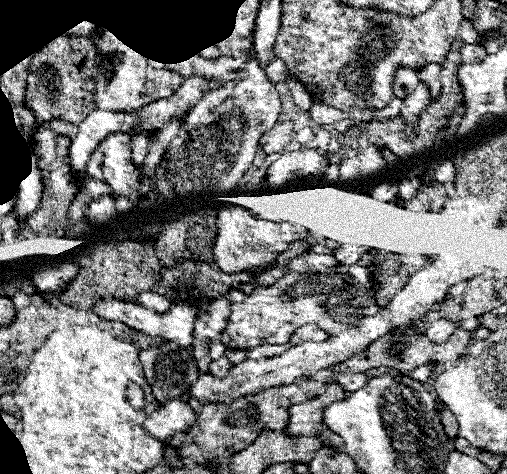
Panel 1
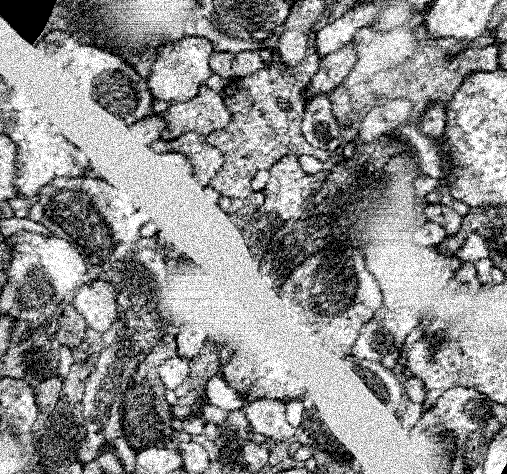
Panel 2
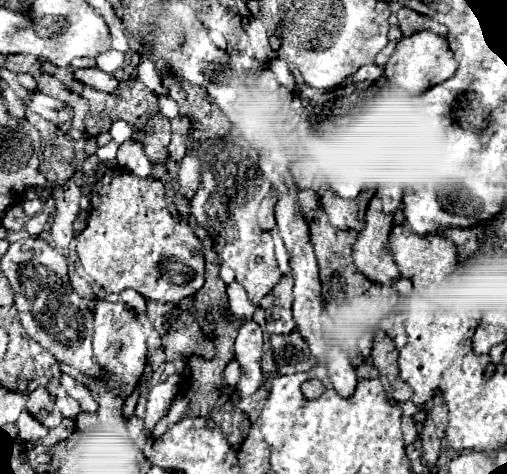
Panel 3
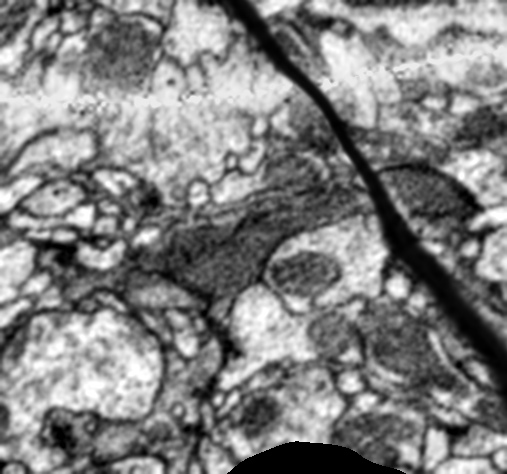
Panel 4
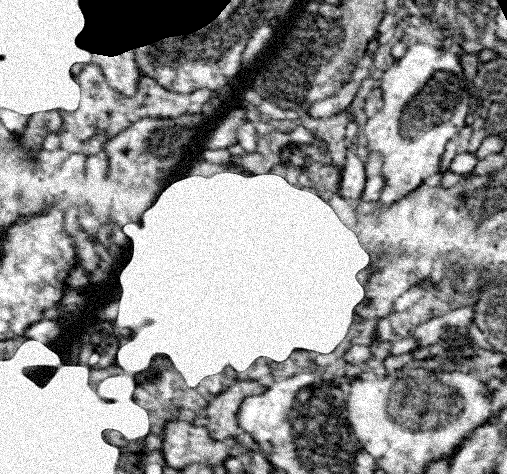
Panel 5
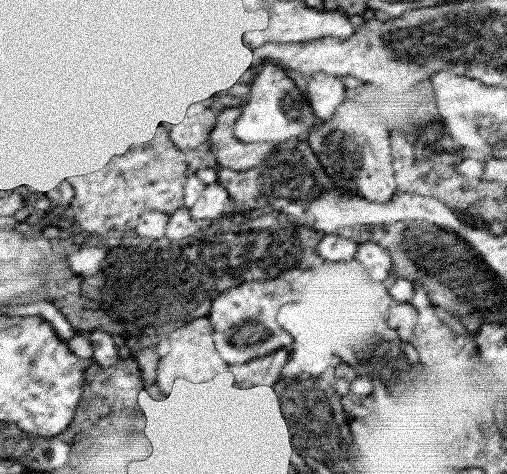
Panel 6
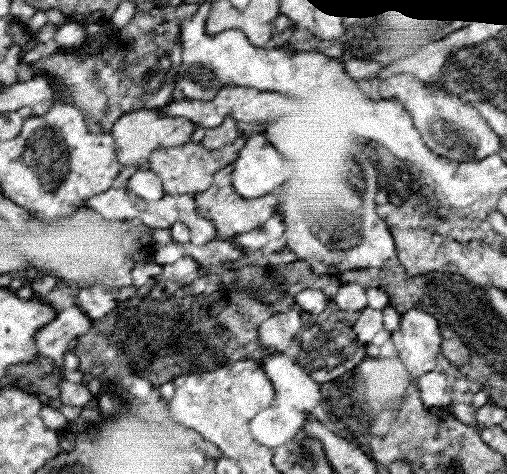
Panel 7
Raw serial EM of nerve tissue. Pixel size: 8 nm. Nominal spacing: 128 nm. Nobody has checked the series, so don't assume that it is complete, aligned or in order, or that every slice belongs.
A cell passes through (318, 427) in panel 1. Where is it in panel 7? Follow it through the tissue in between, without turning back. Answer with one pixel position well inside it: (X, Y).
(230, 215)

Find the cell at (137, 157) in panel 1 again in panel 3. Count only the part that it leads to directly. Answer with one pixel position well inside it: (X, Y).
(82, 394)

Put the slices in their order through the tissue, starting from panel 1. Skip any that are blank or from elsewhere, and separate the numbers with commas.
1, 3, 5, 2, 4, 6, 7

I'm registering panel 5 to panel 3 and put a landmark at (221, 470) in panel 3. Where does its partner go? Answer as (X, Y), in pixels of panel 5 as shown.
(3, 313)

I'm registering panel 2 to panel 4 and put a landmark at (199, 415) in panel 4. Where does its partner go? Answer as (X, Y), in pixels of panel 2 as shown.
(501, 261)

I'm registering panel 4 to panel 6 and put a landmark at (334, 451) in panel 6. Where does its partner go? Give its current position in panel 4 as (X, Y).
(431, 371)

